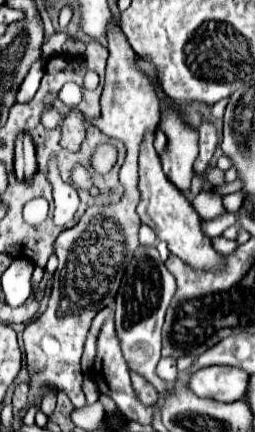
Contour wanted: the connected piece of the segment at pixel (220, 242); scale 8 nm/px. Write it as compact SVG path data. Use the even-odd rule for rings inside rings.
M213 239L213 247L221 253L221 255L229 255L229 253L233 253L237 247L239 247L239 243L237 241L227 241L227 239Z

